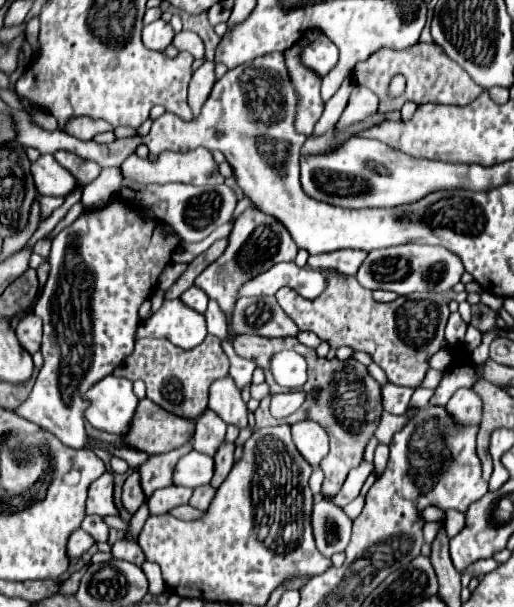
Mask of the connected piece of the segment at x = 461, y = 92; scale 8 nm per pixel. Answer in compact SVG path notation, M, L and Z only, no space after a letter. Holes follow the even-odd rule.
M415 44L407 50L401 50L401 52L395 52L395 50L379 50L377 54L373 54L369 60L361 62L355 66L355 72L353 72L353 78L357 84L361 86L367 86L371 88L381 104L379 104L379 110L381 112L389 112L389 110L401 110L401 106L407 102L407 100L413 100L417 104L425 104L425 102L437 102L437 104L455 104L455 106L467 106L469 102L473 102L481 92L483 88L477 86L469 74L465 74L465 70L449 60L449 56L441 50L441 46L437 44ZM393 76L405 76L405 92L397 98L389 96L389 82Z

